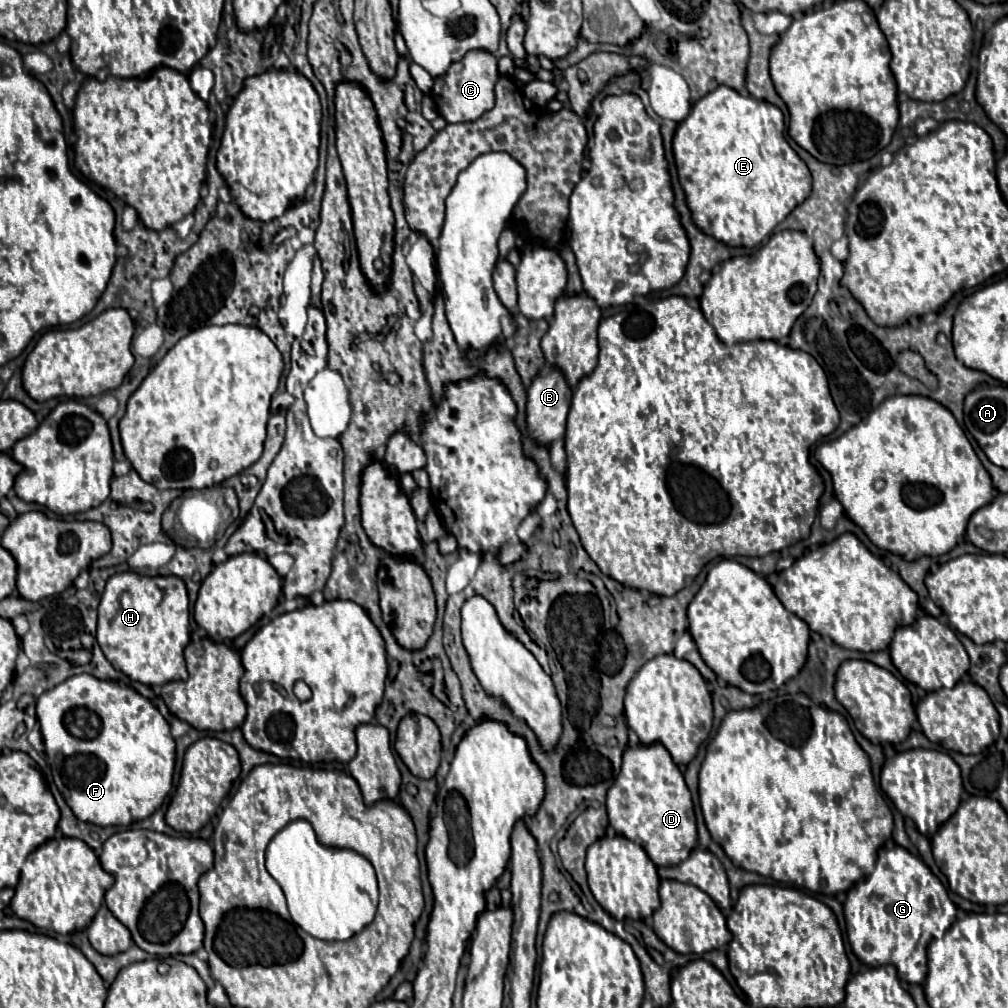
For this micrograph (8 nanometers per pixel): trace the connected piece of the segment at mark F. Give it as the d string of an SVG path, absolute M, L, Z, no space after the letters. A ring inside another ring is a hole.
M79 674L79 676L71 676L65 682L61 682L59 686L43 692L37 698L37 718L39 718L39 726L41 726L41 734L43 734L43 742L45 742L45 754L47 754L47 762L53 770L53 780L55 786L59 788L59 792L63 794L65 802L71 806L73 814L83 820L83 822L91 822L97 826L127 826L133 820L143 820L147 816L151 816L165 800L165 796L171 790L171 782L173 782L173 766L175 766L175 740L169 732L169 724L167 720L159 714L159 710L145 698L141 696L137 690L111 682L111 680L99 680L91 674Z

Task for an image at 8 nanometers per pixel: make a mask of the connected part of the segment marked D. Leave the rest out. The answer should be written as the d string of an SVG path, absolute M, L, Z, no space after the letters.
M659 742L625 750L621 772L607 792L607 814L615 832L641 844L657 866L685 860L697 844L691 792L669 750Z

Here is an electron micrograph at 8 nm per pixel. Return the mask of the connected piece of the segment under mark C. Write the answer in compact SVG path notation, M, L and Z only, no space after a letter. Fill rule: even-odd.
M469 50L459 62L453 62L447 74L435 78L431 90L437 112L447 122L475 122L495 106L495 84L499 80L497 58L487 50Z

